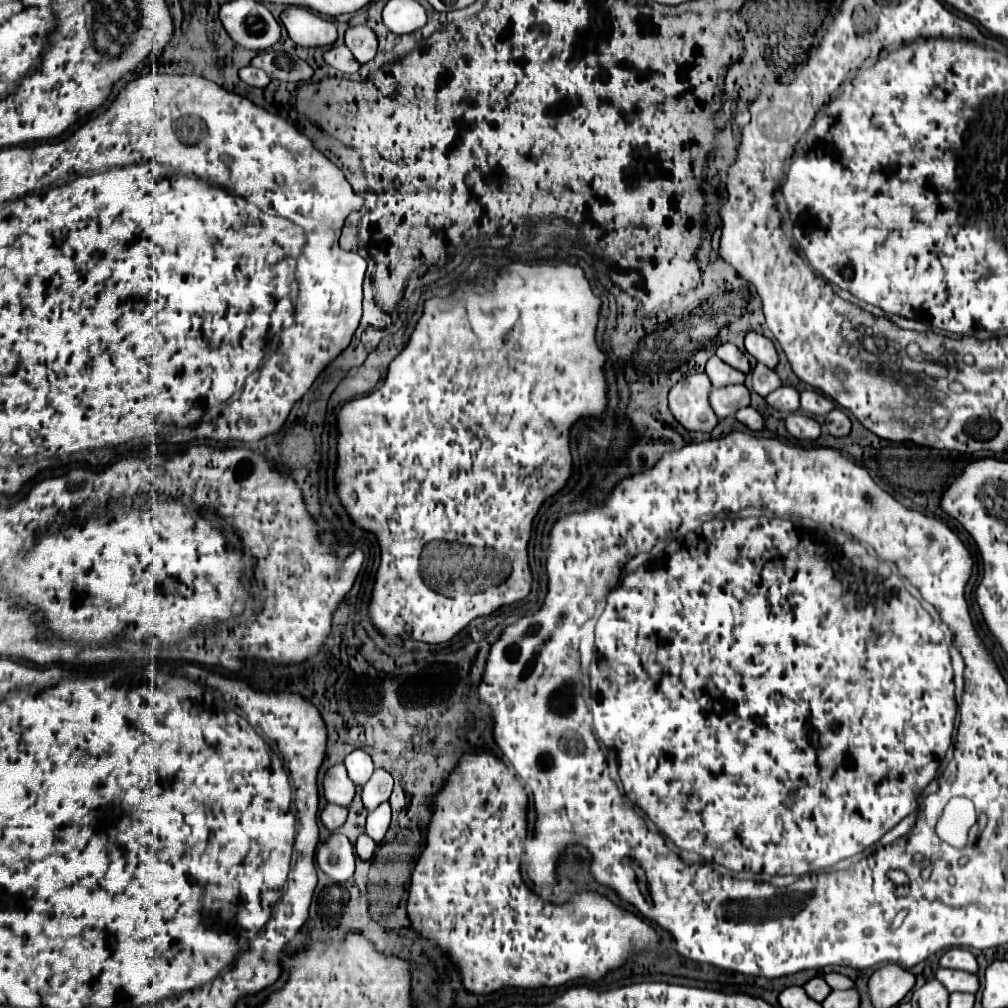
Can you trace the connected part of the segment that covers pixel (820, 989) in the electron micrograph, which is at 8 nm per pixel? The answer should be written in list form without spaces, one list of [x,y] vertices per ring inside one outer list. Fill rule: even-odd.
[[[812,978],[810,982],[806,982],[804,984],[804,990],[810,994],[810,998],[814,998],[816,1002],[822,1002],[832,990],[830,990],[830,986],[826,984],[826,980],[824,978]]]

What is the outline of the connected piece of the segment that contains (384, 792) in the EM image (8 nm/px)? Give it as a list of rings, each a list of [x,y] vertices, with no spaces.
[[[382,768],[374,770],[372,778],[362,788],[362,800],[364,800],[366,810],[374,810],[382,802],[386,802],[390,798],[392,784],[394,784],[394,780],[386,770],[382,770]]]

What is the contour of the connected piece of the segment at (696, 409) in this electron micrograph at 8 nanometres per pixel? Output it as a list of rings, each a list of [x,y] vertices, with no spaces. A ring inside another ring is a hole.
[[[692,374],[670,390],[670,410],[686,430],[712,432],[718,424],[718,416],[708,402],[710,390],[712,382],[706,374]]]

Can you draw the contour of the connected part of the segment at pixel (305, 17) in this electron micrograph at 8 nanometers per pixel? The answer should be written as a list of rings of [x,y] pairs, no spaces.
[[[288,6],[280,14],[280,22],[296,46],[332,46],[336,42],[336,24],[306,8]]]

